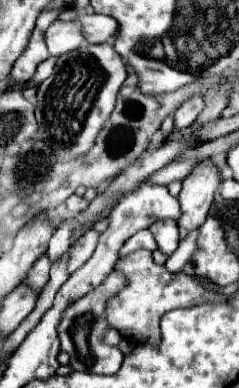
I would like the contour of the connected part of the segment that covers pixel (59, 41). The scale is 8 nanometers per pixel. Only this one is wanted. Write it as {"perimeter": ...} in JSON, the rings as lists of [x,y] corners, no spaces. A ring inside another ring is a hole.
{"perimeter":[[[55,20],[47,30],[45,30],[45,44],[49,48],[51,56],[61,56],[65,52],[71,52],[79,48],[83,42],[81,26],[77,22],[61,22]]]}

